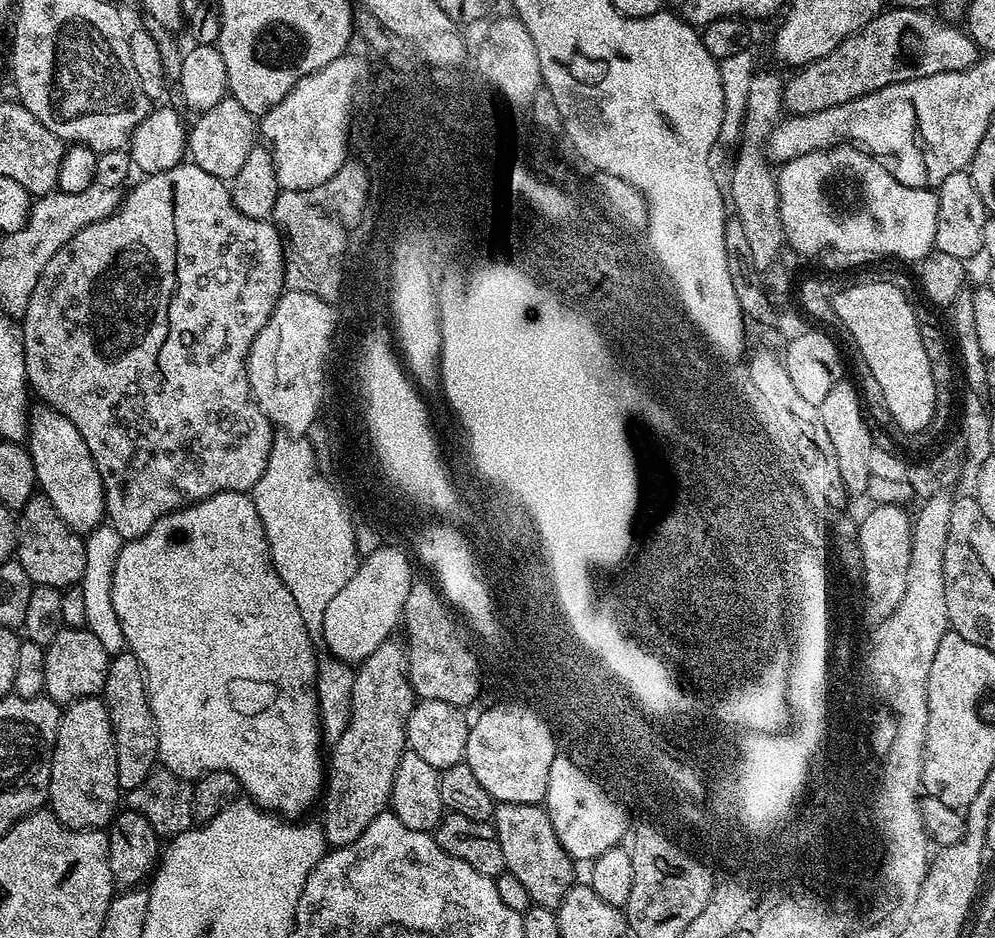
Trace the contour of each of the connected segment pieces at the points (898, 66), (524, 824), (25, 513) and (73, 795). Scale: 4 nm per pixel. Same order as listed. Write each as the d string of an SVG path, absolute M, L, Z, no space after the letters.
M885 7L866 26L862 26L850 38L846 38L830 54L818 58L813 64L793 71L784 83L784 111L793 116L818 114L818 110L830 110L842 106L851 100L862 98L871 92L882 90L891 84L906 82L914 78L926 78L930 74L943 72L965 72L976 63L978 49L975 42L968 37L963 27L955 28L952 24L943 24L931 11L923 8Z
M500 804L494 817L494 836L500 841L507 872L530 894L537 909L555 910L577 879L577 865L556 837L552 818L540 804Z
M43 494L32 496L30 502L26 502L26 506L19 509L16 525L15 559L20 561L22 570L26 570L26 574L30 574L33 585L41 584L61 590L79 585L82 574L86 570L84 541L85 537L81 533L70 530L70 526L66 526L66 522L62 522L62 514L58 514L58 510L54 510L54 506Z
M87 696L67 705L61 711L58 738L52 755L52 777L48 787L50 810L73 830L104 830L115 818L118 805L122 800L122 789L118 782L118 766L116 765L116 747L108 707L100 696Z

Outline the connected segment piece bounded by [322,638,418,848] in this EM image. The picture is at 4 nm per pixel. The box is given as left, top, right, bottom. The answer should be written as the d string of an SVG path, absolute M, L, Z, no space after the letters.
M389 638L374 650L355 671L352 716L330 752L330 775L322 796L325 841L336 848L352 844L382 814L392 798L392 787L400 760L408 745L407 726L418 697L408 681L408 650L396 638Z

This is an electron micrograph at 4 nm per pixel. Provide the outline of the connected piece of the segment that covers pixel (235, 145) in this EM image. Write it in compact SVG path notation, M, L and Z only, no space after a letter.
M225 98L222 102L218 102L218 106L210 106L210 110L199 113L195 119L196 121L193 124L191 121L188 128L187 155L190 157L191 163L196 164L202 170L206 170L206 174L214 174L214 178L218 178L219 180L225 182L235 180L238 170L242 170L242 166L246 163L246 158L250 158L250 150L257 147L257 117L251 116L246 110L246 106L242 106L242 102Z

